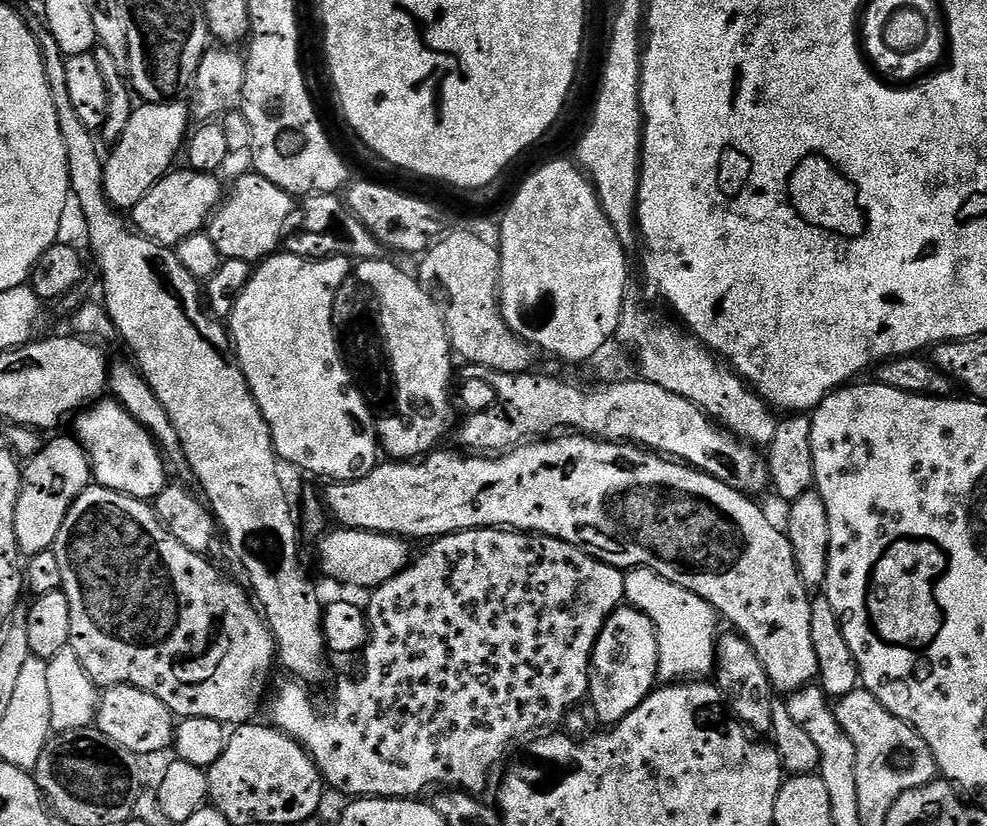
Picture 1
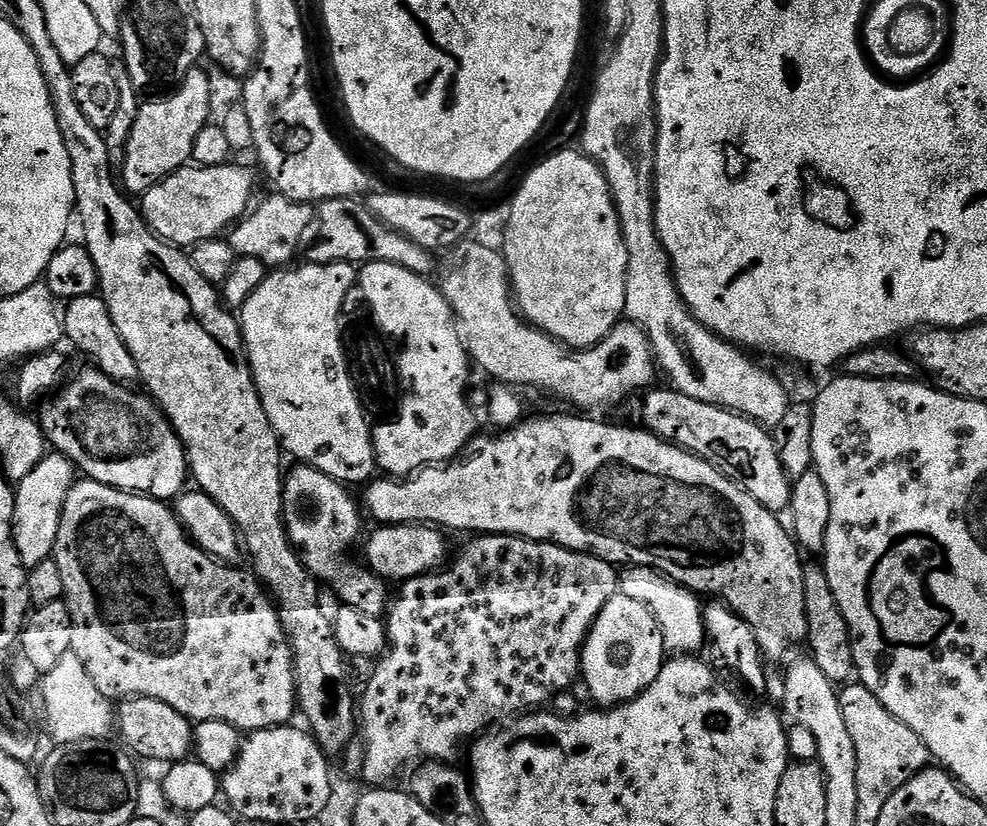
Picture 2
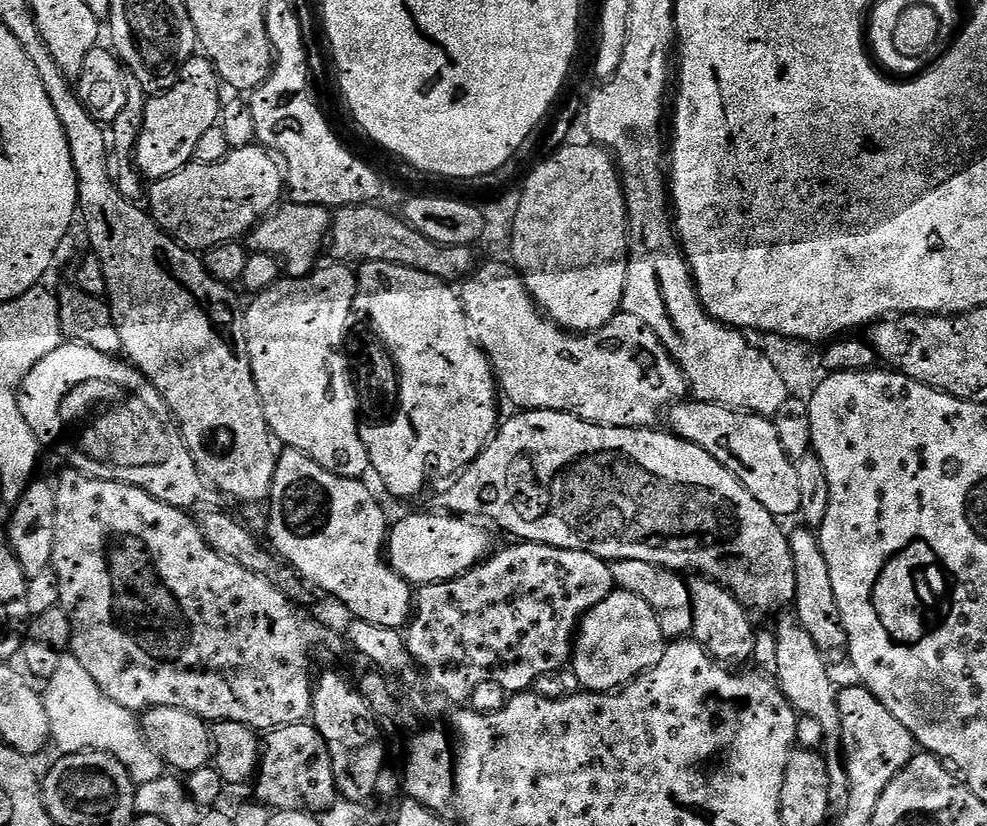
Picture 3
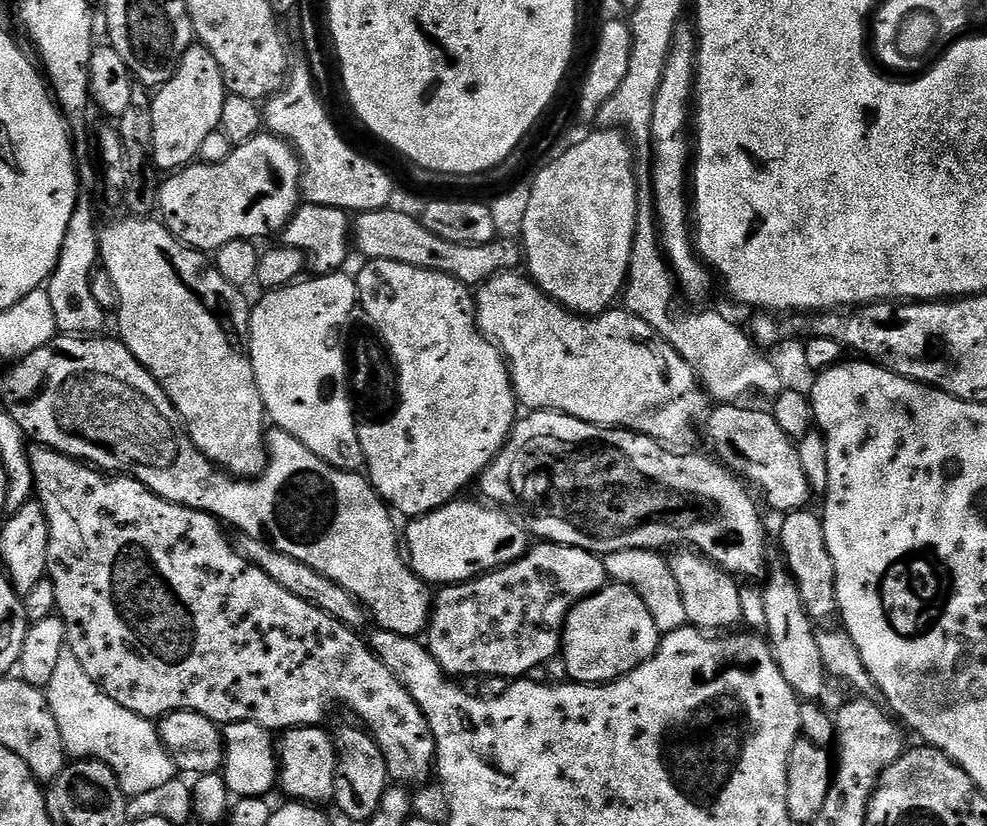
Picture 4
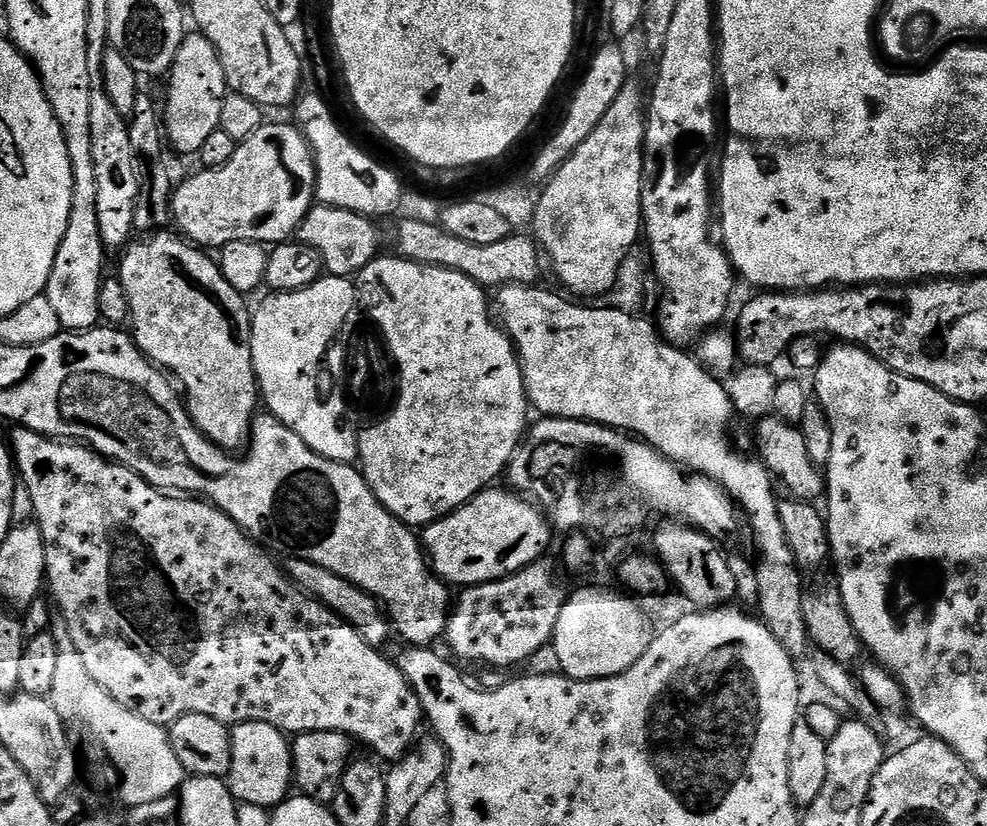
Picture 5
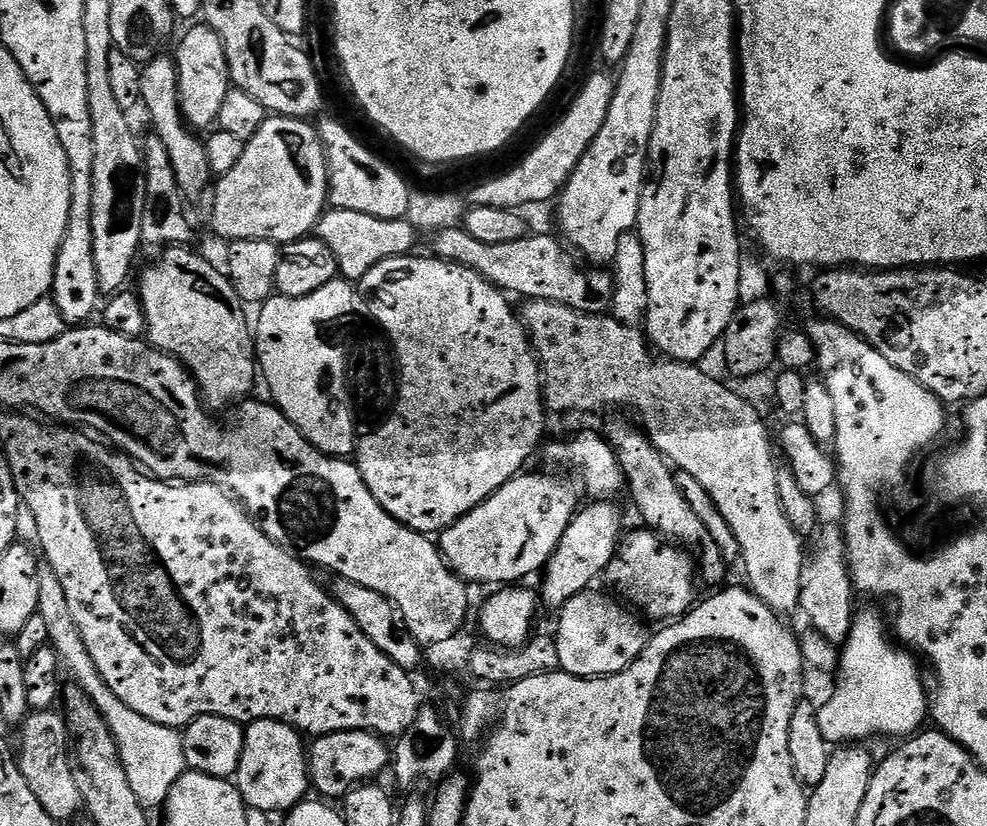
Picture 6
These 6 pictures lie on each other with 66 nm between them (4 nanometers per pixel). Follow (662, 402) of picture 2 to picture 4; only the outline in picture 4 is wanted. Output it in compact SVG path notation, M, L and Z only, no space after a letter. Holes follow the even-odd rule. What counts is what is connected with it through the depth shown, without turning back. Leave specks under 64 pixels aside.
M736 402L721 403L713 407L703 421L704 432L712 443L711 451L715 459L737 477L747 481L753 489L760 488L765 502L779 514L807 509L814 497L810 482L806 482L802 461L798 458L797 441L790 439L782 431L782 426L774 422L771 411L755 412L752 408L740 406Z

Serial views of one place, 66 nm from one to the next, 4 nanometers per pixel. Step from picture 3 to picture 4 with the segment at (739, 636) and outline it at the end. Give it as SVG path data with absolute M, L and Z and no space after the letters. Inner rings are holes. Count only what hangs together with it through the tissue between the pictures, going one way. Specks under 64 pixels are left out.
M676 550L668 560L682 593L682 602L686 605L686 618L693 628L709 634L724 634L736 630L744 616L744 600L740 597L737 577L722 570L712 560L707 560L695 550Z

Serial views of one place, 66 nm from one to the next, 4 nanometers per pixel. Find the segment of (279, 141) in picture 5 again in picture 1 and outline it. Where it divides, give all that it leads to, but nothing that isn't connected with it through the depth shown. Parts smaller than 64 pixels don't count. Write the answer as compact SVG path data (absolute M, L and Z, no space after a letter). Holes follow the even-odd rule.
M173 170L163 176L154 187L148 191L146 198L138 202L130 210L130 220L135 231L147 240L153 240L165 246L181 244L195 232L205 231L206 225L212 219L213 212L220 207L225 195L225 185L216 181L215 175L207 172L191 170Z

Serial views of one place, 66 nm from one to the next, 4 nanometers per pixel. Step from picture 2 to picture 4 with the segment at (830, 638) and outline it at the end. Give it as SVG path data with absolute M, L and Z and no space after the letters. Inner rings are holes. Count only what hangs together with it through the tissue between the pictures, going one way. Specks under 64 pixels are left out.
M812 510L790 512L783 517L780 524L780 548L784 551L787 571L792 574L792 581L798 586L798 594L802 594L802 606L806 614L814 622L828 620L837 615L836 575L834 574L834 558L830 558L830 550L826 550L826 530L823 519Z

